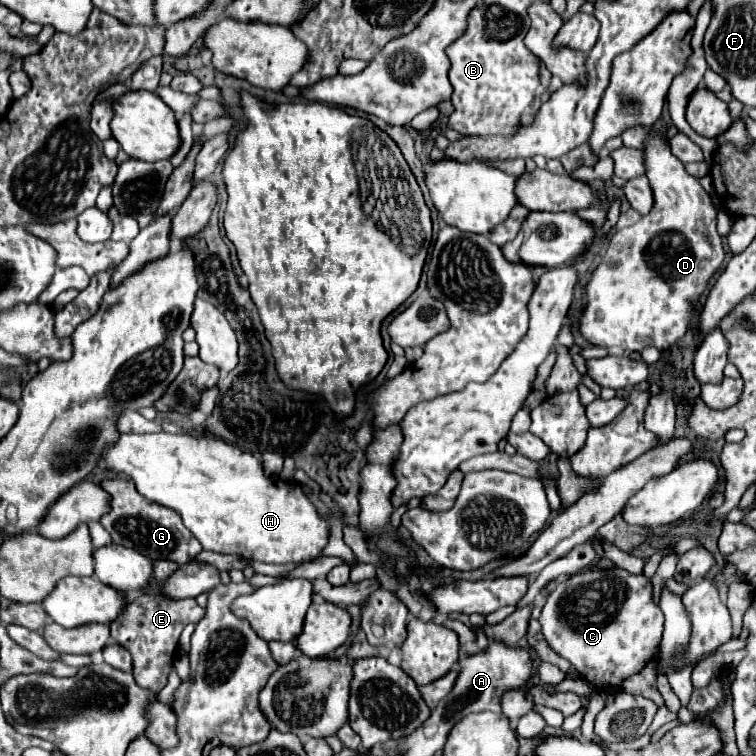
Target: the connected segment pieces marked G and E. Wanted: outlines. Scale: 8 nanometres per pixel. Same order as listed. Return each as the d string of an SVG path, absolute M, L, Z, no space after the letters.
M108 479L102 481L102 487L112 495L110 513L102 517L102 527L112 535L114 543L130 547L142 555L148 555L152 561L174 561L178 565L184 565L192 561L200 553L200 543L194 539L194 535L184 527L180 515L168 507L162 507L158 503L152 503L138 495L134 483L130 479Z
M142 593L130 603L130 619L118 619L112 631L112 641L130 651L134 661L134 679L140 687L160 693L172 671L172 663L178 649L178 637L188 623L198 623L204 617L204 609L194 599L168 599L162 593Z

